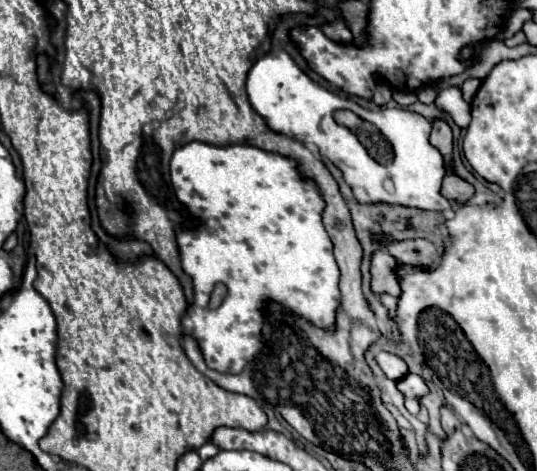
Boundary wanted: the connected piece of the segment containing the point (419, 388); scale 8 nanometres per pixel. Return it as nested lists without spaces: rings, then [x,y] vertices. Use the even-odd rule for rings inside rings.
[[[408,372],[404,378],[398,380],[398,390],[404,396],[404,404],[406,404],[408,412],[418,414],[420,412],[420,398],[428,394],[426,382],[418,374]]]

